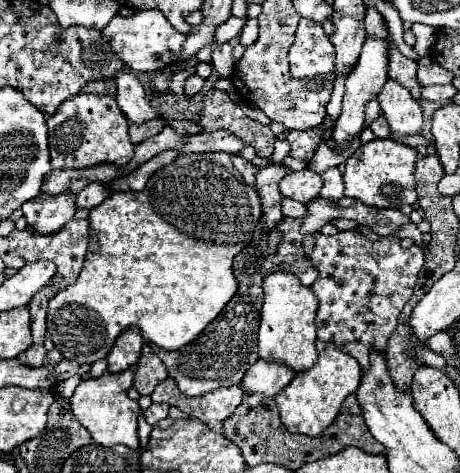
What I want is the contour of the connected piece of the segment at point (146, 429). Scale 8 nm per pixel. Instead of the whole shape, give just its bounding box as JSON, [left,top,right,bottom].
[138,414,152,450]

